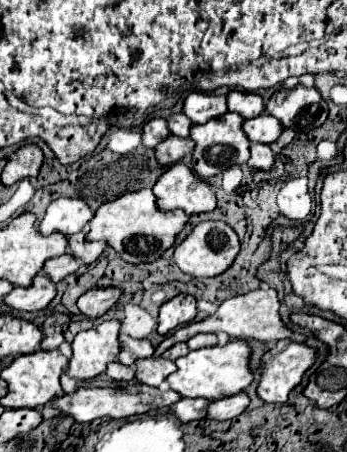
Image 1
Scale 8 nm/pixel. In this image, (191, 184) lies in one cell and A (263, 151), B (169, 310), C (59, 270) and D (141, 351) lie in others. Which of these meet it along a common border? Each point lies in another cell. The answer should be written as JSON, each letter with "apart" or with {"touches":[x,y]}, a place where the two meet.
{"A":"apart","B":"apart","C":"apart","D":"apart"}

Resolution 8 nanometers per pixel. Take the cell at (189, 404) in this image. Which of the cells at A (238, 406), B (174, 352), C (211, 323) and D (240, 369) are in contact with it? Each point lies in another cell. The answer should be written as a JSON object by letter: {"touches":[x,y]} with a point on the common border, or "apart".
{"A":{"touches":[204,410]},"B":"apart","C":"apart","D":{"touches":[196,397]}}

